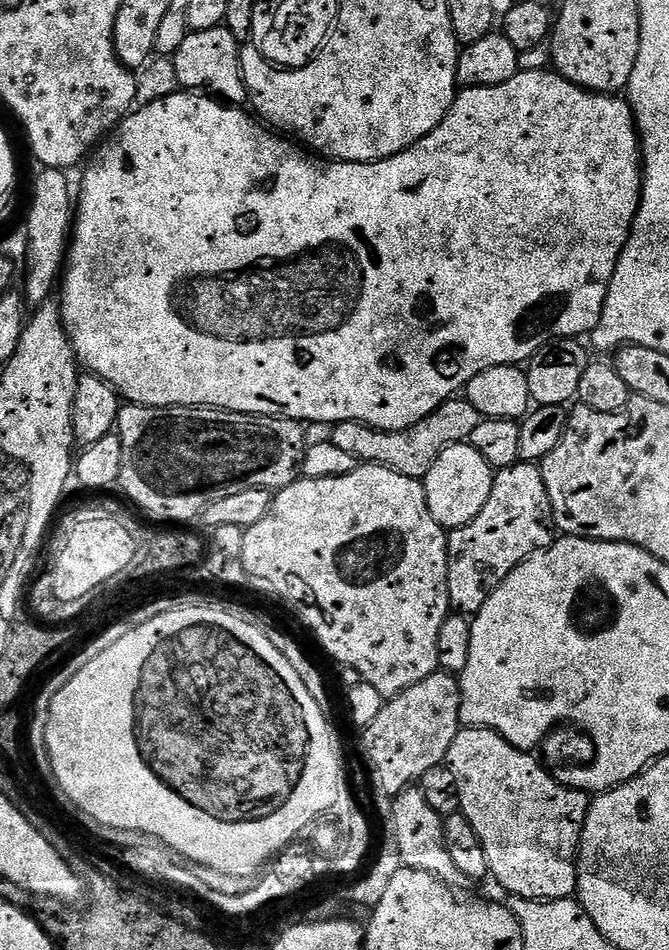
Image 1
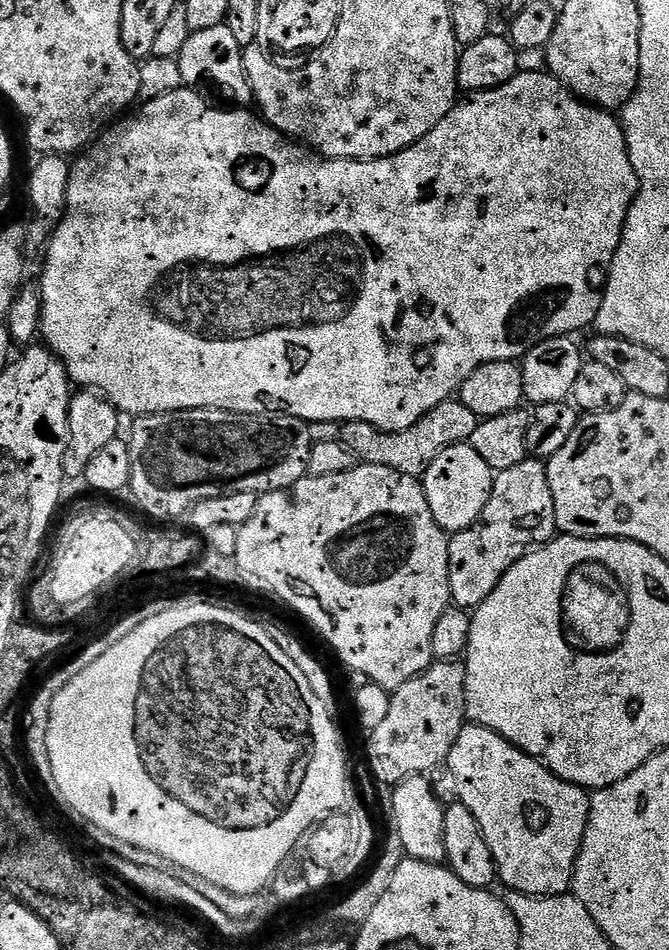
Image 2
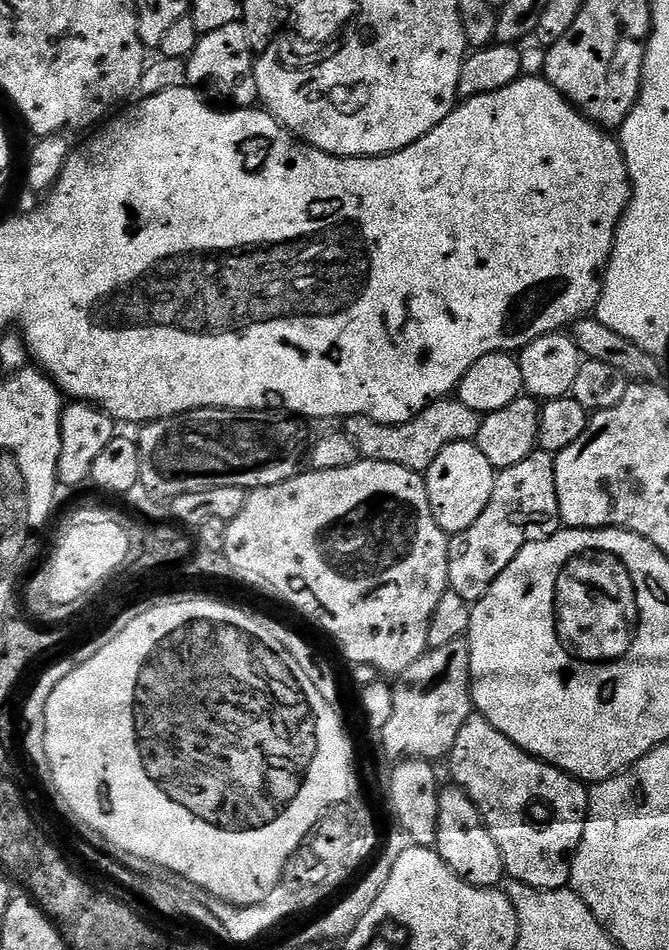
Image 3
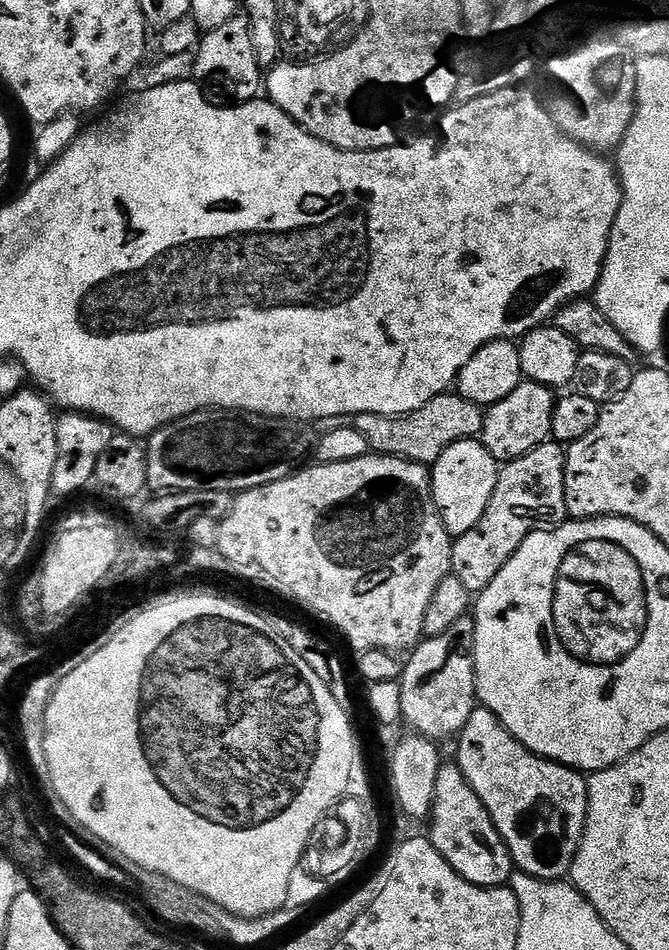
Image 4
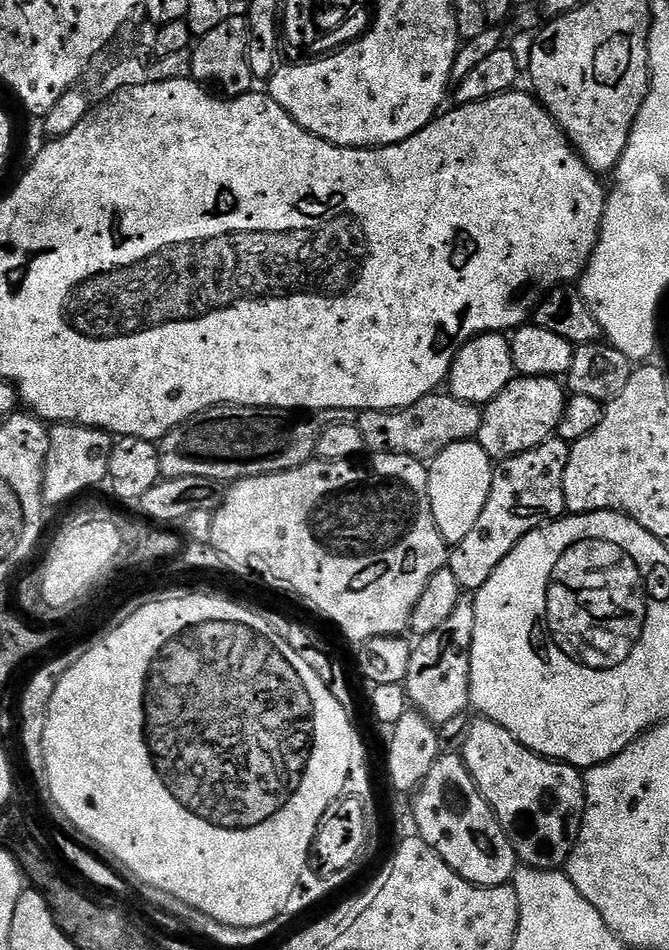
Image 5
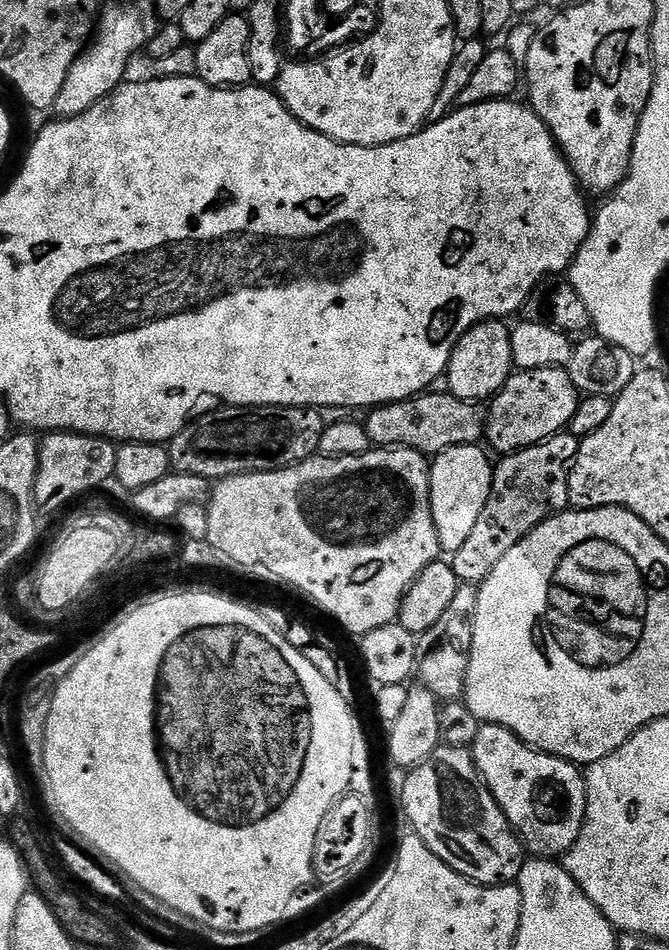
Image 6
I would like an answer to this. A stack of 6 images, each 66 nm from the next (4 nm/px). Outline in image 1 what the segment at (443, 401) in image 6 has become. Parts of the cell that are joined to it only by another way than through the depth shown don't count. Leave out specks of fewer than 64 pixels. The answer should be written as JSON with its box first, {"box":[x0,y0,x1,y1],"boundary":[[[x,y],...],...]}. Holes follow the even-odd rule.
{"box":[330,398,481,481],"boundary":[[[453,398],[438,406],[438,410],[426,414],[422,422],[414,422],[414,426],[406,430],[384,432],[380,428],[371,428],[370,425],[360,424],[356,420],[344,420],[331,429],[330,438],[334,446],[354,454],[358,462],[380,464],[403,476],[423,481],[430,466],[438,462],[438,454],[442,454],[442,450],[471,441],[481,419],[478,410],[474,410],[474,406],[468,399]]]}

